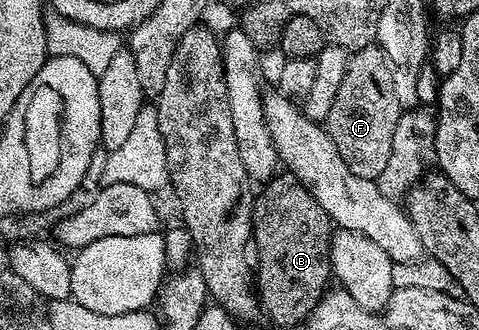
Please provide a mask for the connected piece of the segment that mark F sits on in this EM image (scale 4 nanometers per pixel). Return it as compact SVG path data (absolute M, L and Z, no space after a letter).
M379 45L360 46L349 57L346 76L342 76L338 96L334 96L334 108L330 108L326 119L326 129L334 140L334 148L338 148L338 156L346 160L346 166L354 176L376 180L389 163L394 128L401 111L388 57Z

